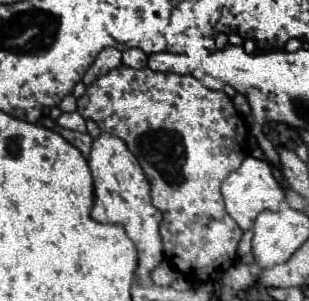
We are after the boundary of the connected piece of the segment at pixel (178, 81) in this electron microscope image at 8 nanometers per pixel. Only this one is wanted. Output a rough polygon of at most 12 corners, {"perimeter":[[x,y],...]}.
{"perimeter":[[122,64],[78,114],[138,158],[166,260],[214,282],[242,230],[248,154],[222,90]]}

